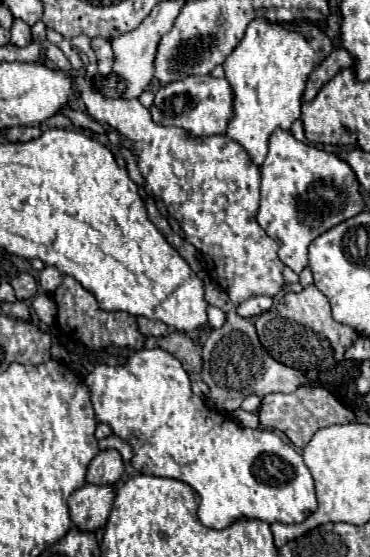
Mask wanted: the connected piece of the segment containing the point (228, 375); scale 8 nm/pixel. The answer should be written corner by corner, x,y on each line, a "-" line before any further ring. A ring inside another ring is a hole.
210,278
204,280
204,290
206,290
204,294
206,302
210,306
218,306
226,314
224,326
212,330
208,340
202,346
202,360
204,360
202,380
210,388
210,396
206,398
206,402
208,406
212,406
212,410
230,414
238,410
242,400
250,394
264,398
266,394
272,394
272,392
294,392
302,384
318,378
318,370
302,372
302,370
284,366
282,362
276,362
258,342
254,324
236,314
236,306
230,302
228,294
220,290
220,286
216,286

